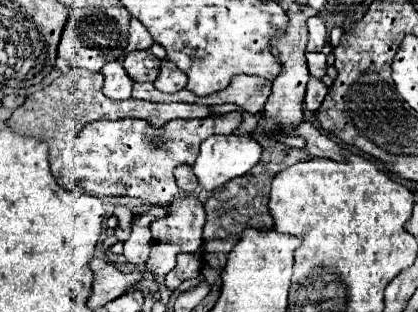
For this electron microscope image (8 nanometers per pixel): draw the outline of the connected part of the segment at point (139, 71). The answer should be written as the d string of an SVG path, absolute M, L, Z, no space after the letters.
M136 50L124 56L124 68L134 82L154 82L160 60L150 50Z

